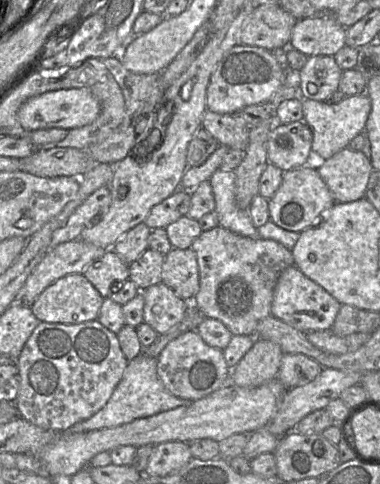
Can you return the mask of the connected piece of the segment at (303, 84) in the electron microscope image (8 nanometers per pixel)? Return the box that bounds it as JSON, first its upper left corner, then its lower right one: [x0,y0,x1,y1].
[299,55,343,101]

